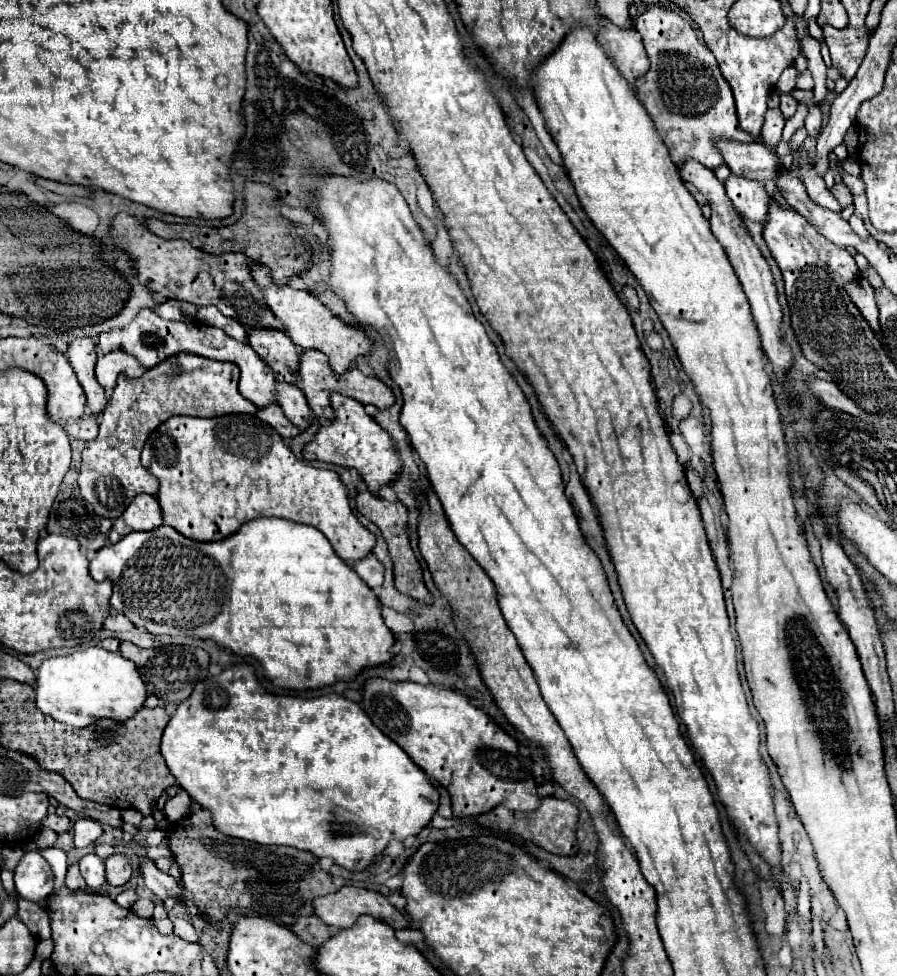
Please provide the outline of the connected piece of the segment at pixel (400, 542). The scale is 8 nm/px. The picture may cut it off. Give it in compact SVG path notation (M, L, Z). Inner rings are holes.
M360 490L358 498L356 498L356 506L358 506L358 512L362 516L366 516L368 520L372 520L380 530L382 530L382 536L386 538L386 544L388 544L388 550L390 550L390 556L394 560L394 574L396 574L396 588L424 604L432 604L432 594L428 592L426 584L424 584L424 578L422 578L422 566L418 562L418 558L414 556L412 552L412 546L410 546L410 540L408 540L408 532L406 532L406 524L408 524L408 510L402 502L388 502L384 498L376 498L374 494L370 494L368 490Z

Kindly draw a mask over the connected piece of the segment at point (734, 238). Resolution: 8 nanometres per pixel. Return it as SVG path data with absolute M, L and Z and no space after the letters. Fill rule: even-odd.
M686 160L680 168L680 178L684 182L690 182L694 184L708 200L710 208L712 208L712 218L710 218L710 226L712 226L712 234L718 238L718 242L724 246L726 254L728 254L728 260L736 272L736 276L740 278L740 284L750 300L750 306L752 306L752 314L754 314L754 320L756 320L756 326L760 330L760 336L762 336L762 348L774 368L774 376L776 376L776 382L778 384L784 384L786 382L786 376L788 376L788 370L792 368L794 364L794 354L788 346L788 342L784 340L784 332L780 328L782 324L782 318L784 318L784 312L782 312L782 306L778 302L778 292L776 292L776 284L774 284L774 276L770 272L770 266L768 262L764 260L762 252L758 250L758 246L754 244L750 232L746 230L740 214L734 210L732 202L728 200L726 192L724 192L724 184L714 176L712 170L708 170L704 164L698 164L696 160Z

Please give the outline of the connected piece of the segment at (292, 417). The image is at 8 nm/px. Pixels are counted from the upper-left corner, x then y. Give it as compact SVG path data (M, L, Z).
M278 382L278 404L282 406L288 420L292 424L296 424L298 428L306 430L312 424L314 414L308 408L308 400L306 400L304 392L298 386Z

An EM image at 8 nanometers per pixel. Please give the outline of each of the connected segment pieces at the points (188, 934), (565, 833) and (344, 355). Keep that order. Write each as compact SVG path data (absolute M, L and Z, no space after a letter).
M176 918L176 920L174 920L174 934L180 936L182 940L186 940L186 942L198 942L196 930L194 930L194 926L192 926L188 920Z
M544 798L540 808L534 812L512 812L504 806L496 806L492 812L478 816L478 822L482 826L492 826L492 830L504 830L512 834L520 834L524 840L530 840L538 846L542 846L546 852L558 854L558 856L574 856L578 852L576 844L576 826L578 826L578 806L570 800L558 800L558 798Z
M252 264L252 276L264 290L266 304L284 322L286 334L290 336L290 340L302 348L314 348L314 350L324 352L330 358L330 366L336 374L344 374L356 362L358 356L370 354L370 350L372 350L370 336L364 330L350 326L342 318L332 314L330 308L326 304L322 304L314 294L294 290L290 286L274 284L272 276L270 276L270 268L266 268L262 264Z

